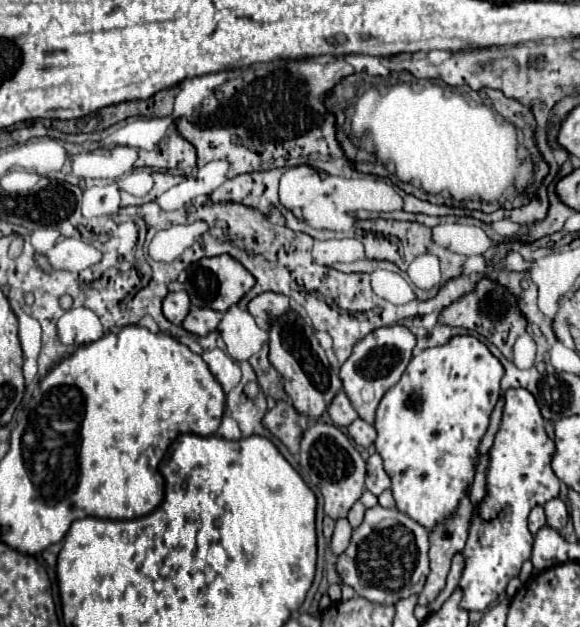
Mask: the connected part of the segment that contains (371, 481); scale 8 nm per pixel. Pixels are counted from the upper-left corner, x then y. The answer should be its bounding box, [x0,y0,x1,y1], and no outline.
[365,453,391,495]

